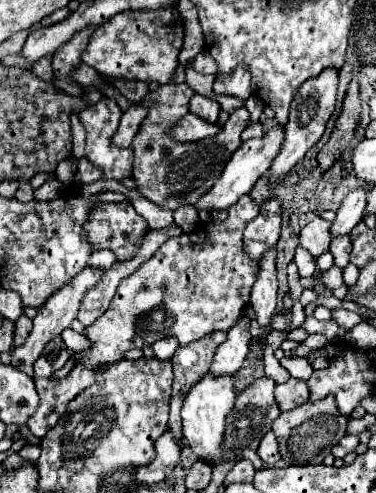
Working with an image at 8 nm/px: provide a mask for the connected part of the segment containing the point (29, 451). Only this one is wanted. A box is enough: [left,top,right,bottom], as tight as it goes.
[17,444,41,461]

